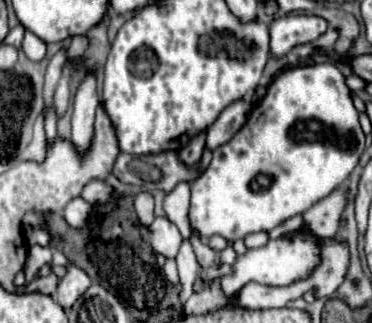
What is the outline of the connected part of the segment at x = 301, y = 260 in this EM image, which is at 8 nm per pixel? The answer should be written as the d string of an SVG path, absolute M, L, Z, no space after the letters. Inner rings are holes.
M309 232L281 236L277 240L269 240L261 248L247 250L245 254L237 254L233 262L233 274L221 278L221 290L229 302L235 302L241 288L245 284L259 282L259 284L271 284L271 286L287 286L299 278L305 278L311 274L311 270L319 264L319 244L317 238Z

